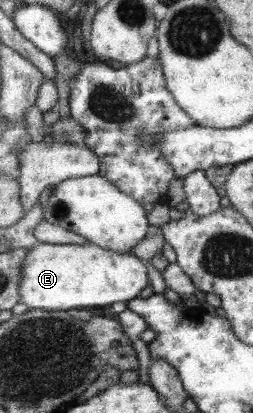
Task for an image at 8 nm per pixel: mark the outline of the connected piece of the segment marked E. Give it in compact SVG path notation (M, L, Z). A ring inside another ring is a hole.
M37 243L25 255L18 291L21 303L30 309L109 308L116 302L137 299L149 281L141 258L133 253L121 254L93 244Z

